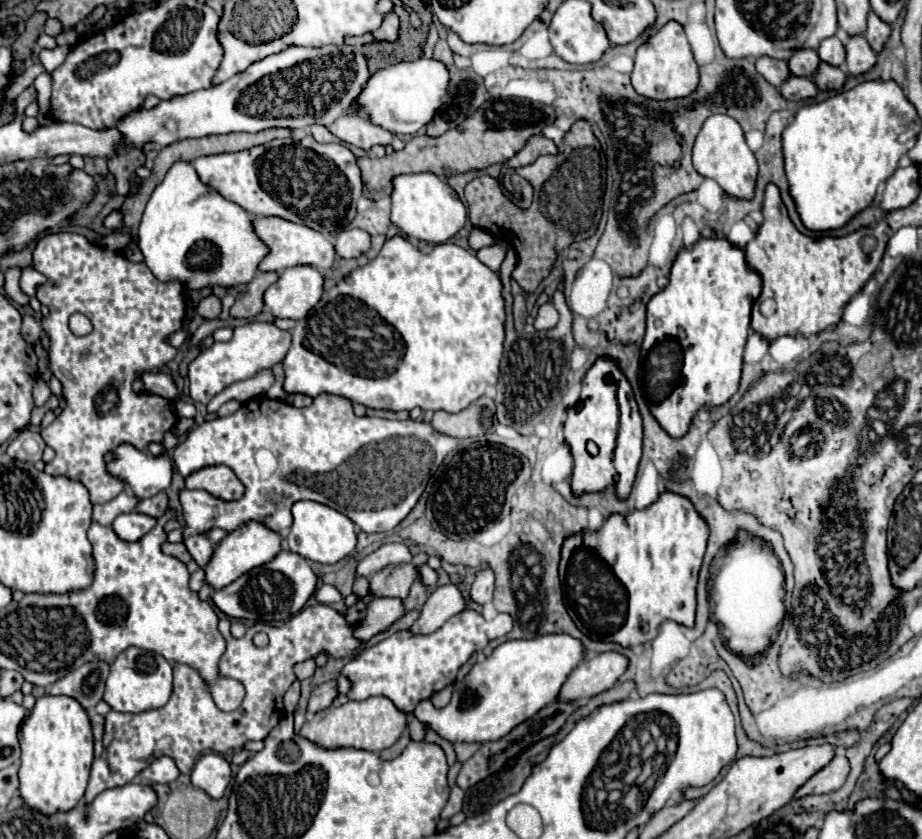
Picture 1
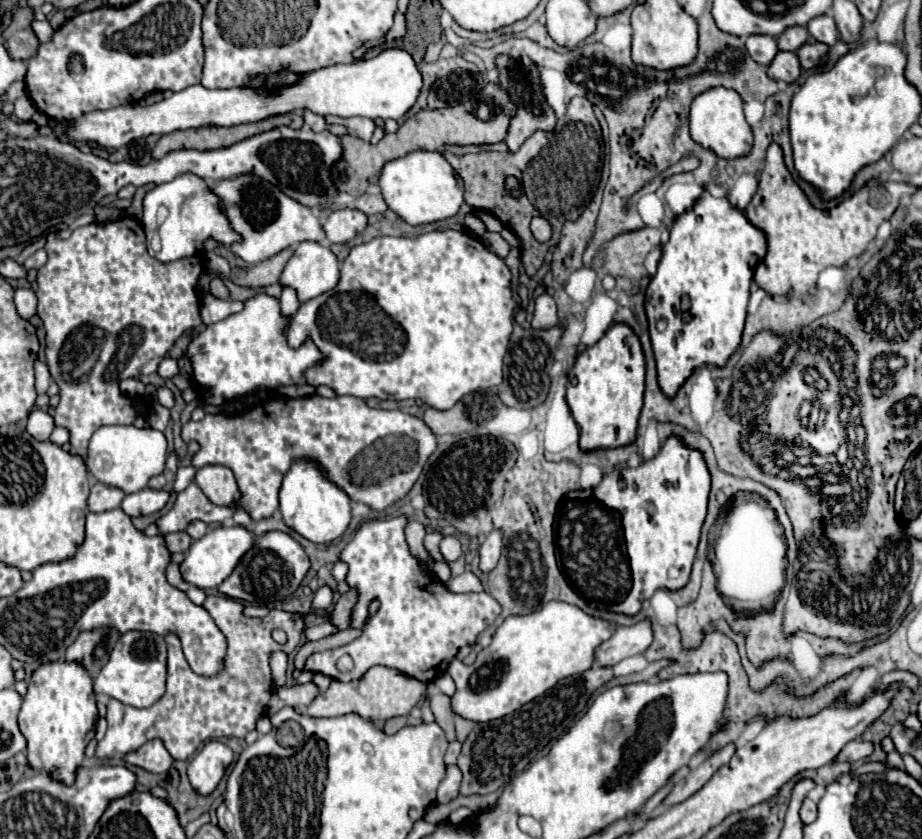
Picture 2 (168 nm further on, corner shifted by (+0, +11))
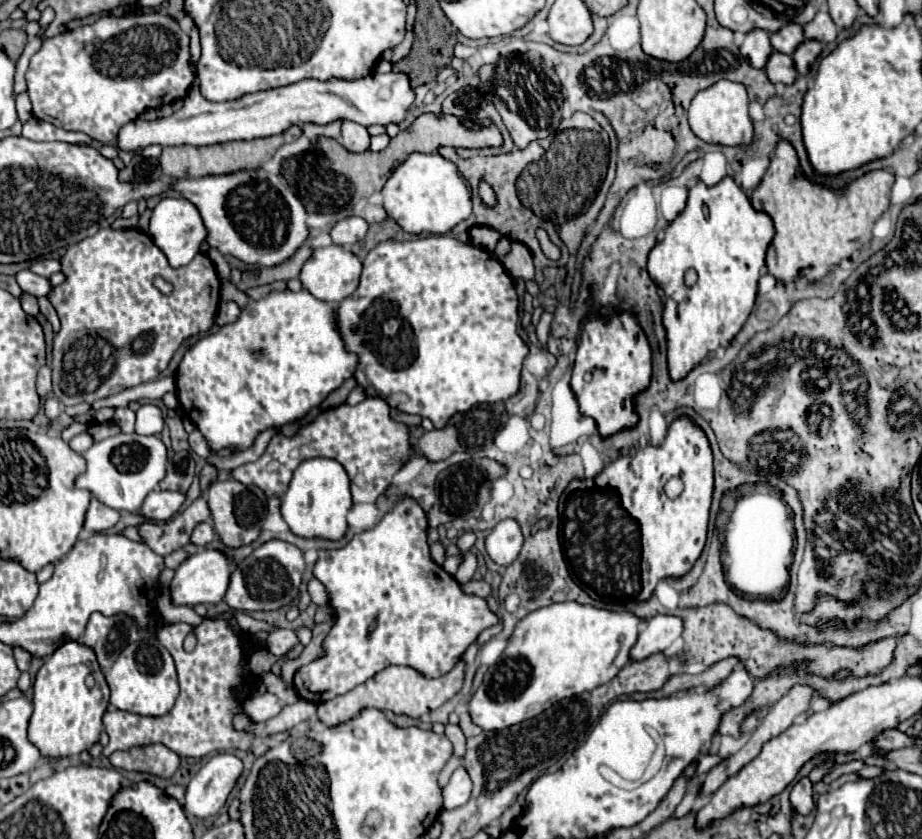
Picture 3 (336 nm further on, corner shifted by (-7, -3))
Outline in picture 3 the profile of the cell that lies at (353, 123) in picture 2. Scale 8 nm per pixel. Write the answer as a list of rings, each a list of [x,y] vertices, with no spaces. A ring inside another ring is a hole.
[[[343,120],[341,140],[339,142],[349,152],[365,152],[369,148],[369,132],[367,132],[365,126],[359,126],[357,122]]]

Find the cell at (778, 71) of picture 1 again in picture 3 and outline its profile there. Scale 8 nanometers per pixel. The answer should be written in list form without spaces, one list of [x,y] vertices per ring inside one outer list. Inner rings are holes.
[[[751,30],[745,34],[743,44],[739,46],[741,54],[751,62],[755,68],[763,68],[767,64],[767,58],[773,52],[773,46],[769,42],[769,32],[767,30]]]

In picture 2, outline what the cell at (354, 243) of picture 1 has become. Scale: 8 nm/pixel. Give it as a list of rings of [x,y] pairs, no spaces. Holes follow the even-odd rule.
[[[336,210],[324,222],[326,238],[332,244],[346,244],[368,226],[368,218],[360,210]]]

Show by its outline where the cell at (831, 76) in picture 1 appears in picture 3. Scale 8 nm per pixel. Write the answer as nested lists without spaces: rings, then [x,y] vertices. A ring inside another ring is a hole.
[[[803,40],[795,54],[793,54],[793,62],[799,74],[807,74],[809,72],[809,64],[813,64],[813,60],[821,54],[821,42],[815,40]]]

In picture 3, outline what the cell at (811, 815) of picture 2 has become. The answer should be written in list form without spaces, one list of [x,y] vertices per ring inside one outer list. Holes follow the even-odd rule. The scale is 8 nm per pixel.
[[[801,778],[793,790],[791,790],[791,804],[799,814],[809,814],[813,810],[813,798],[811,798],[811,780]]]

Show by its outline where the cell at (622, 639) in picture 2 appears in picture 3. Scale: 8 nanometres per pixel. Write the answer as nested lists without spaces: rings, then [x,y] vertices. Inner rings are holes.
[[[657,614],[647,620],[645,630],[639,634],[637,644],[631,650],[633,660],[643,660],[651,654],[665,652],[683,632],[683,620],[671,614]]]

